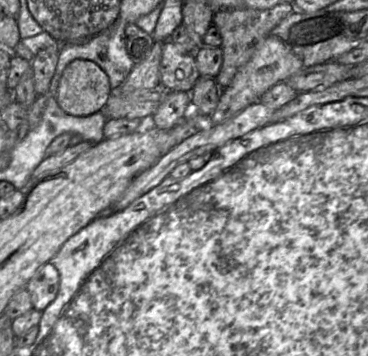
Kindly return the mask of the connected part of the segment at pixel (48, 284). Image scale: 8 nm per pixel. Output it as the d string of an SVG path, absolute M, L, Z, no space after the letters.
M52 262L45 263L28 281L25 289L30 295L33 309L45 310L59 290L59 274Z

